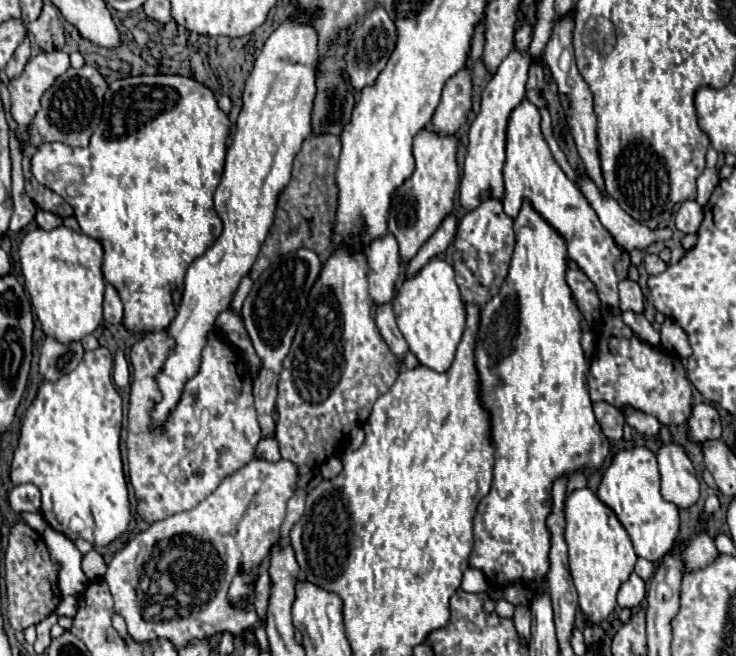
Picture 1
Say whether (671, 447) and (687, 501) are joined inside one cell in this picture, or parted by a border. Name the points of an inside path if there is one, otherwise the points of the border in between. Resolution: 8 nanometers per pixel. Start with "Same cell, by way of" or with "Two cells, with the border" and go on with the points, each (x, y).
Same cell, by way of (664, 456), (676, 489)

